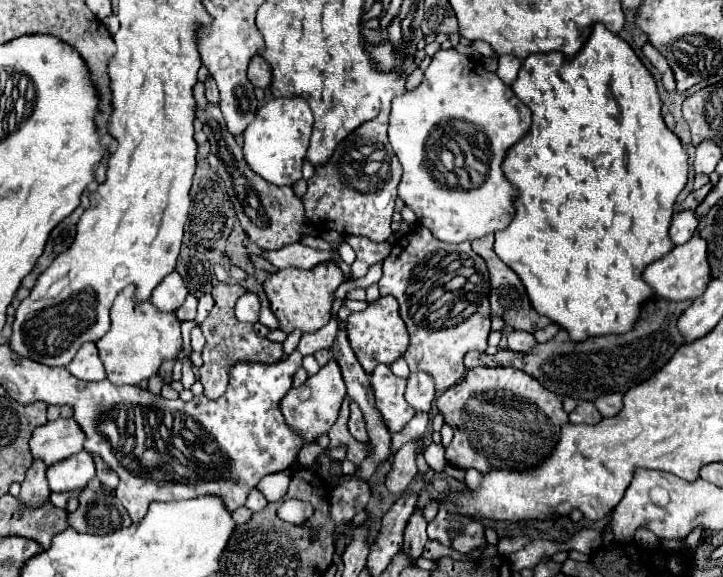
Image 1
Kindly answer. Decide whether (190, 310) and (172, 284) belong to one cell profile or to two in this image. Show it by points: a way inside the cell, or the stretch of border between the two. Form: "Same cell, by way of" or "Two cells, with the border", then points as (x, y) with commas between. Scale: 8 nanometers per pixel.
Two cells, with the border (174, 313), (175, 311), (177, 311), (177, 309), (179, 309), (179, 307), (183, 305), (188, 294)

